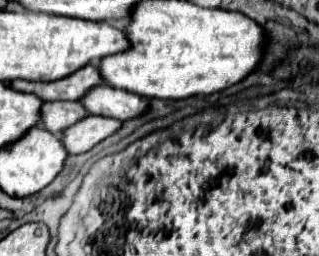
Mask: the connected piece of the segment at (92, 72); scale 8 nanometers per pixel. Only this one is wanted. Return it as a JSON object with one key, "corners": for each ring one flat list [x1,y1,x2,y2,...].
{"corners":[[85,65,85,69,79,69,79,73,73,73,71,77,65,77,52,82,32,82,16,80,16,90,25,93,35,93,43,101,81,99,91,87,101,85,103,79,99,77,99,71,95,65]]}

